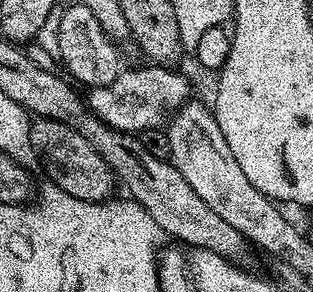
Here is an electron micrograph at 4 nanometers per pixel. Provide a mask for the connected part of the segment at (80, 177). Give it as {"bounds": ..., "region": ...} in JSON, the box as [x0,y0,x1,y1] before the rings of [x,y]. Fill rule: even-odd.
{"bounds":[31,118,117,203],"region":[[[36,118],[31,124],[31,143],[40,156],[43,154],[51,162],[47,169],[58,190],[90,203],[106,202],[114,194],[113,187],[116,187],[117,180],[111,168],[71,123]]]}

